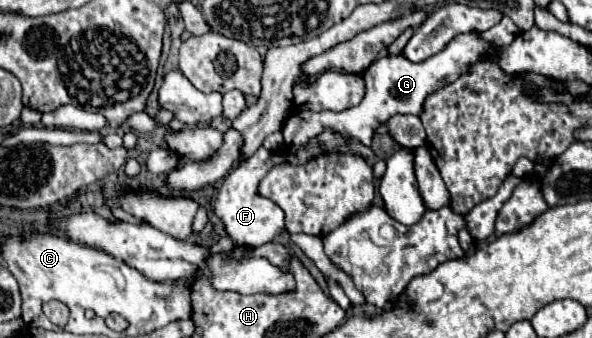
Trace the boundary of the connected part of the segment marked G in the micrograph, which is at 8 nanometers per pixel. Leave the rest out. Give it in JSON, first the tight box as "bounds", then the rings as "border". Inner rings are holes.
{"bounds":[283,33,495,153],"border":[[[465,33],[455,37],[441,53],[429,57],[423,63],[411,63],[403,55],[397,55],[397,57],[385,55],[373,61],[371,67],[363,73],[367,93],[357,107],[345,109],[343,113],[311,113],[307,109],[293,113],[283,125],[285,147],[289,153],[297,153],[301,147],[307,147],[309,141],[319,137],[323,131],[339,133],[345,141],[357,141],[369,147],[377,125],[385,123],[395,113],[419,115],[427,95],[431,95],[441,85],[447,85],[447,81],[455,81],[455,77],[459,77],[475,61],[479,61],[483,53],[495,53],[495,49],[491,49],[491,45],[487,45],[477,33]]]}

